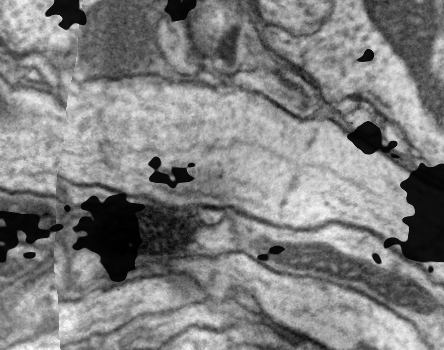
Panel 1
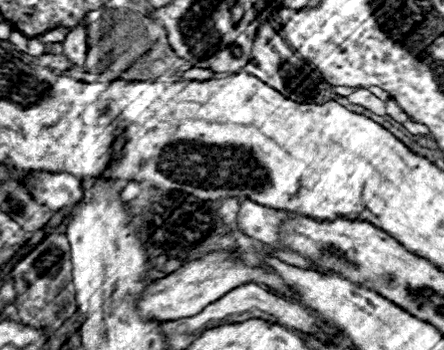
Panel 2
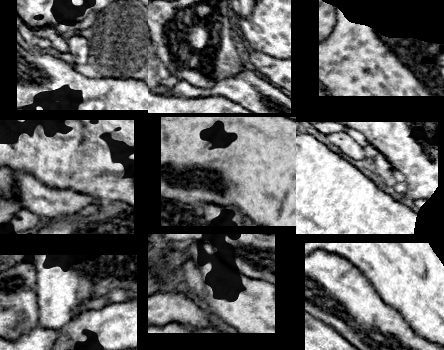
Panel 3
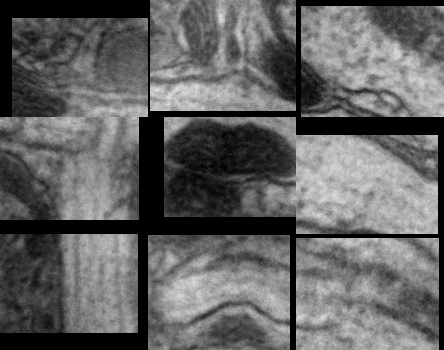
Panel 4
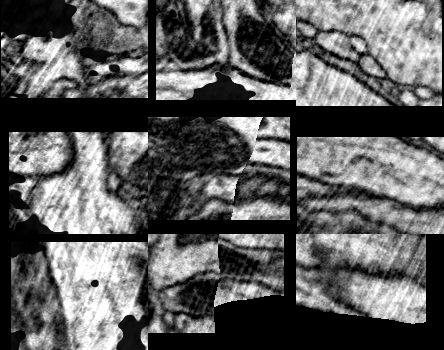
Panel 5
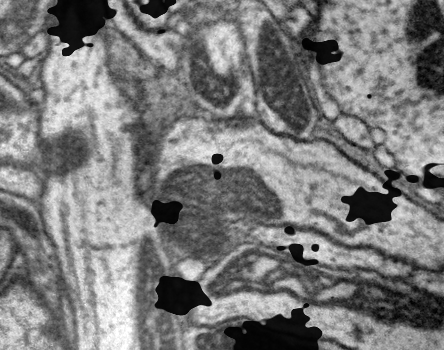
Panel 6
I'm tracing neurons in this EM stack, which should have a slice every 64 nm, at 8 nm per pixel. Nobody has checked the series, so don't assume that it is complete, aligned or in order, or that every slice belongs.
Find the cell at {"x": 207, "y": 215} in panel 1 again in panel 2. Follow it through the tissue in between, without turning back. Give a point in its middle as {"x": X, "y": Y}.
{"x": 231, "y": 206}

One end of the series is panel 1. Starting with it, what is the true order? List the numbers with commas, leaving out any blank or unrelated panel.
1, 3, 2, 4, 5, 6

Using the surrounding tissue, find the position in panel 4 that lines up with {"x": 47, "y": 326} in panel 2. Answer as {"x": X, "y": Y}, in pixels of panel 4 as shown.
{"x": 33, "y": 306}

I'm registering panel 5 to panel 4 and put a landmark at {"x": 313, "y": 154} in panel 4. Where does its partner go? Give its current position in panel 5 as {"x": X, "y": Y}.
{"x": 298, "y": 82}

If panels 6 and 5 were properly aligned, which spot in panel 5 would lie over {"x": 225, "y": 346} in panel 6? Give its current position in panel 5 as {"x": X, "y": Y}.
{"x": 199, "y": 298}

